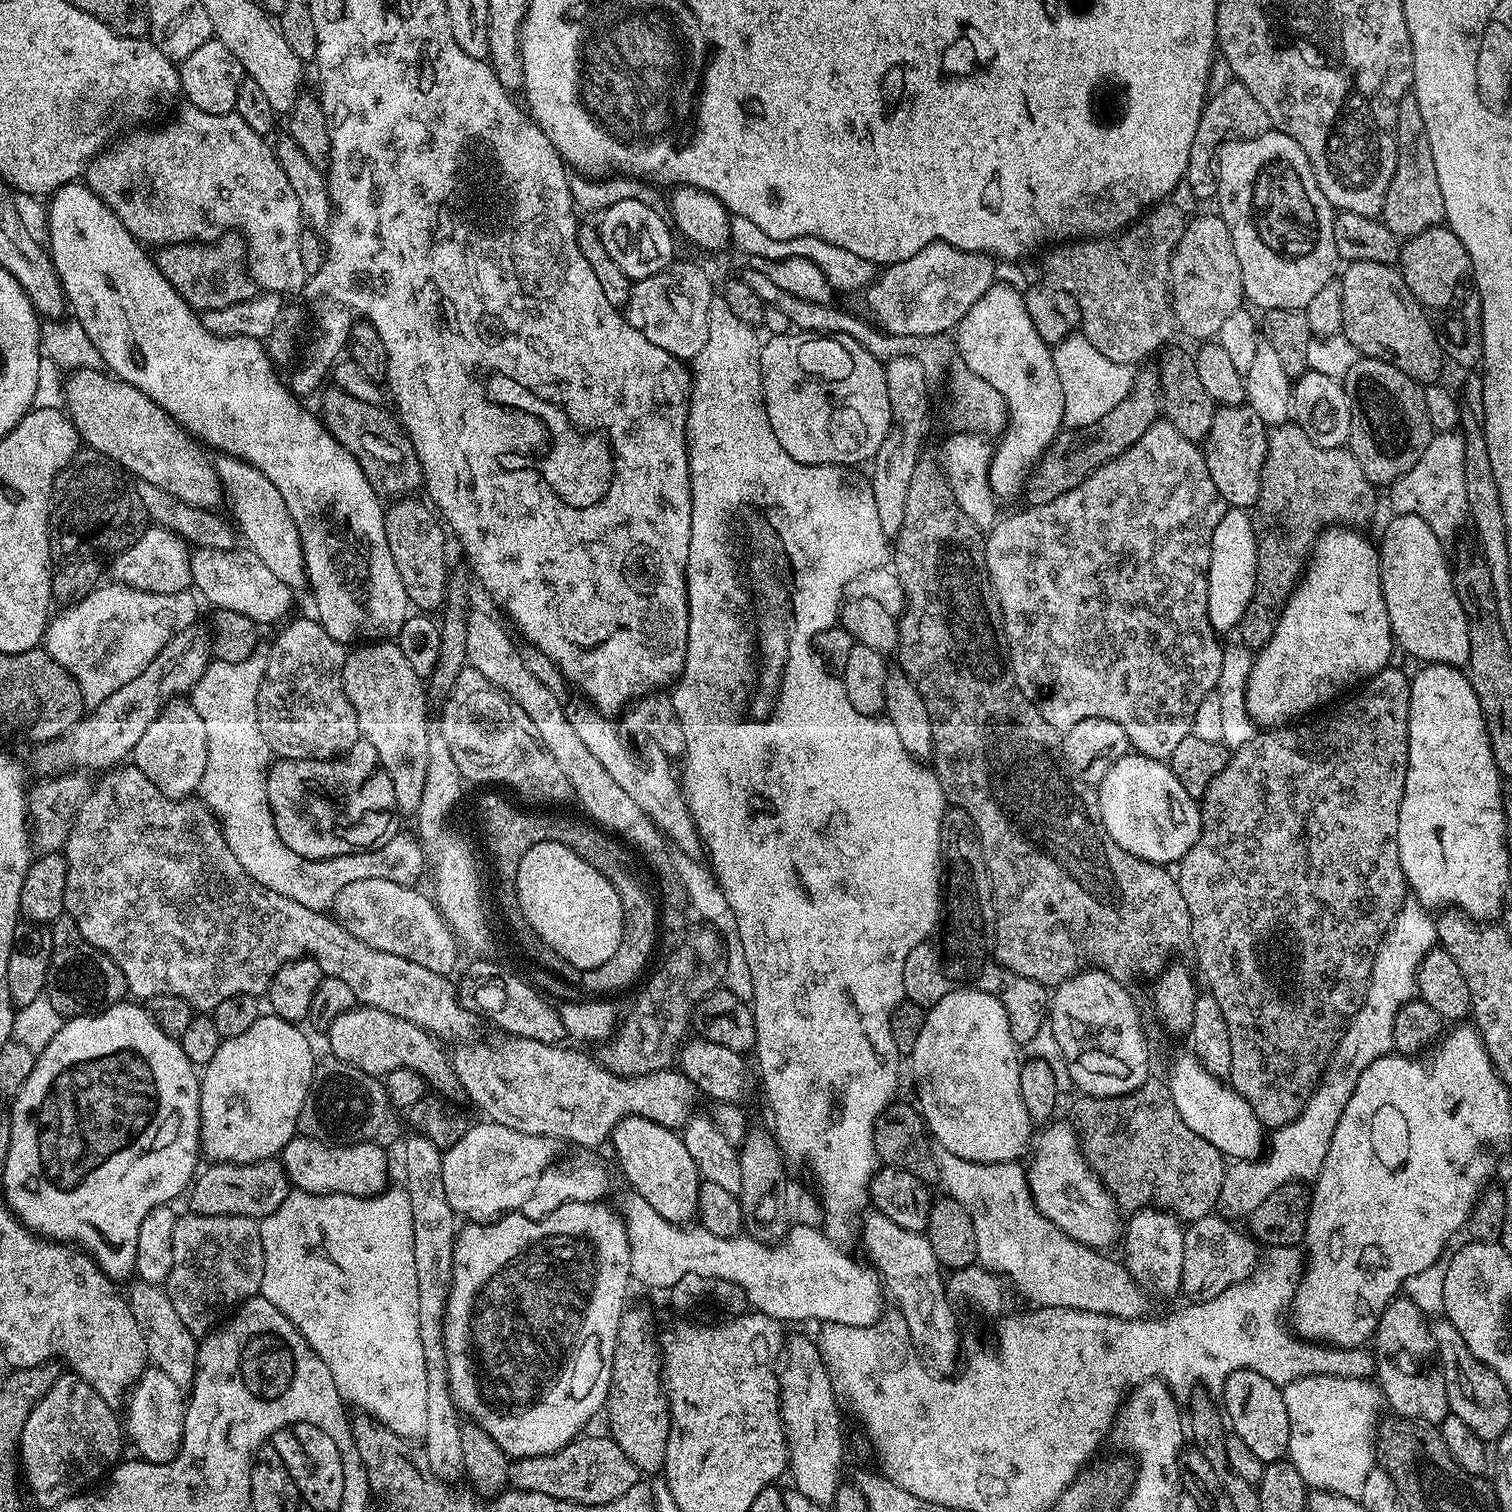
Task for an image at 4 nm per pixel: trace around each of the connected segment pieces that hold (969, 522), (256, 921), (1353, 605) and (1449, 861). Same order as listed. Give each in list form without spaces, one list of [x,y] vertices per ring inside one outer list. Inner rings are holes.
[[[921,458],[914,466],[914,474],[910,478],[910,490],[906,494],[906,514],[902,518],[902,530],[894,537],[894,571],[896,577],[902,582],[902,586],[904,587],[904,598],[906,601],[906,607],[898,620],[900,625],[900,647],[898,649],[898,657],[900,656],[901,664],[899,664],[899,667],[902,669],[904,675],[910,678],[910,682],[914,682],[914,686],[918,690],[918,694],[926,706],[926,714],[930,714],[930,730],[932,731],[932,754],[930,760],[931,763],[936,763],[936,765],[934,765],[934,771],[938,778],[938,782],[944,791],[945,801],[947,801],[951,807],[960,808],[966,814],[970,814],[970,818],[974,822],[976,833],[980,839],[980,849],[984,855],[984,865],[988,868],[988,877],[992,879],[992,902],[996,906],[996,939],[994,941],[996,960],[1001,966],[1005,967],[1006,970],[1013,971],[1016,976],[1030,978],[1034,982],[1043,984],[1044,987],[1049,990],[1055,989],[1056,985],[1062,983],[1063,980],[1069,980],[1071,976],[1076,975],[1077,972],[1085,971],[1085,969],[1089,967],[1088,960],[1093,960],[1093,962],[1096,963],[1093,965],[1095,965],[1099,971],[1105,972],[1107,976],[1113,976],[1115,980],[1121,982],[1129,982],[1128,980],[1155,981],[1156,977],[1160,975],[1160,971],[1168,967],[1170,961],[1175,957],[1172,955],[1174,955],[1175,952],[1182,951],[1183,948],[1187,949],[1192,938],[1190,910],[1186,910],[1186,898],[1182,898],[1179,879],[1168,873],[1167,867],[1151,864],[1142,858],[1138,858],[1134,854],[1130,854],[1126,850],[1122,850],[1122,846],[1118,846],[1118,842],[1114,842],[1114,838],[1110,838],[1110,834],[1106,834],[1106,826],[1102,826],[1102,814],[1100,813],[1100,807],[1098,806],[1098,798],[1096,797],[1097,789],[1093,787],[1093,785],[1083,784],[1081,780],[1077,780],[1076,777],[1068,771],[1067,767],[1062,763],[1060,754],[1061,733],[1054,726],[1050,726],[1050,722],[1046,722],[1046,718],[1042,718],[1042,714],[1038,714],[1038,710],[1032,705],[1030,698],[1026,698],[1026,694],[1022,694],[1022,690],[1016,685],[1016,679],[1012,673],[1012,665],[1008,662],[1008,639],[1004,633],[1004,619],[1002,618],[1002,610],[1000,609],[1000,598],[992,589],[992,583],[988,577],[986,554],[984,553],[984,541],[986,536],[983,531],[980,533],[979,530],[976,529],[975,522],[977,521],[973,519],[971,515],[962,510],[962,506],[958,506],[954,491],[952,491],[948,485],[947,474],[941,468],[939,461],[936,458],[930,458],[930,460],[928,460],[928,458]]]
[[[119,766],[111,771],[105,771],[95,781],[94,787],[84,805],[78,810],[76,819],[72,822],[72,829],[68,835],[68,843],[64,845],[62,854],[66,858],[66,894],[64,895],[64,912],[78,926],[82,938],[90,942],[98,950],[102,950],[109,958],[119,966],[122,974],[128,983],[128,991],[133,997],[147,1002],[154,996],[170,994],[182,998],[192,1009],[200,1014],[210,1014],[218,1006],[218,1002],[226,1002],[226,998],[234,998],[234,994],[250,994],[251,996],[263,997],[268,991],[274,974],[287,960],[299,960],[305,954],[318,962],[321,973],[324,976],[333,976],[342,982],[352,991],[353,997],[361,1005],[386,1010],[386,1014],[394,1014],[398,1018],[406,1018],[406,1022],[414,1022],[423,1032],[428,1032],[437,1041],[460,1040],[456,1042],[468,1042],[473,1039],[476,1032],[476,1012],[471,1008],[464,1008],[457,996],[457,985],[448,981],[449,977],[443,972],[426,970],[426,966],[418,966],[418,962],[410,962],[406,958],[398,958],[398,954],[386,954],[374,950],[374,946],[366,946],[362,938],[354,938],[350,930],[346,930],[340,921],[324,912],[315,912],[307,909],[294,898],[286,898],[286,894],[278,894],[278,890],[270,890],[258,882],[250,882],[246,878],[246,870],[242,870],[242,862],[234,858],[234,850],[226,842],[224,832],[219,826],[206,832],[182,832],[182,834],[158,834],[158,810],[156,806],[162,802],[162,790],[142,774],[134,766]]]
[[[1333,526],[1325,528],[1320,533],[1320,537],[1316,539],[1316,545],[1312,548],[1308,558],[1308,563],[1301,576],[1299,584],[1297,584],[1292,596],[1286,602],[1286,606],[1282,610],[1282,614],[1278,618],[1278,626],[1274,630],[1274,634],[1270,638],[1270,642],[1266,642],[1266,646],[1259,649],[1255,653],[1254,659],[1251,661],[1252,669],[1248,675],[1248,685],[1244,691],[1244,712],[1249,716],[1253,725],[1259,726],[1261,729],[1279,728],[1282,723],[1293,723],[1297,718],[1303,717],[1305,711],[1310,706],[1318,706],[1326,704],[1332,696],[1339,696],[1351,684],[1359,685],[1361,682],[1367,682],[1372,677],[1378,675],[1383,668],[1389,667],[1392,656],[1392,648],[1394,649],[1394,641],[1392,638],[1392,627],[1390,626],[1390,618],[1386,610],[1386,602],[1382,598],[1382,582],[1380,581],[1380,554],[1375,543],[1372,544],[1363,536],[1363,531],[1357,530],[1352,526]]]
[[[1424,664],[1410,680],[1410,708],[1408,710],[1408,769],[1406,770],[1406,786],[1402,794],[1402,806],[1398,810],[1398,858],[1404,871],[1404,879],[1408,882],[1411,895],[1429,910],[1459,910],[1469,920],[1492,922],[1503,913],[1506,907],[1504,895],[1508,892],[1508,848],[1504,845],[1504,798],[1500,792],[1502,777],[1496,769],[1494,754],[1490,746],[1490,738],[1486,730],[1486,722],[1482,714],[1482,706],[1478,706],[1478,694],[1470,686],[1467,675],[1459,668],[1448,664]]]

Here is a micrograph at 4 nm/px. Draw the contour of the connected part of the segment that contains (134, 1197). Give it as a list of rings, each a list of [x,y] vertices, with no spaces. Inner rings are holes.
[[[121,1002],[110,1006],[97,1016],[74,1016],[65,1019],[62,1030],[50,1041],[46,1050],[38,1053],[34,1062],[34,1070],[30,1070],[30,1078],[26,1078],[26,1086],[17,1092],[10,1104],[12,1117],[12,1133],[10,1134],[10,1150],[6,1158],[6,1166],[2,1170],[4,1176],[3,1203],[19,1218],[25,1228],[45,1240],[58,1240],[65,1244],[79,1246],[87,1252],[100,1269],[113,1282],[121,1282],[136,1271],[136,1255],[138,1254],[138,1230],[142,1230],[142,1222],[150,1210],[163,1204],[171,1205],[175,1196],[183,1197],[186,1189],[193,1183],[197,1175],[196,1159],[201,1159],[200,1150],[200,1076],[197,1065],[186,1058],[179,1040],[162,1034],[162,1030],[154,1022],[151,1012],[139,1003]]]

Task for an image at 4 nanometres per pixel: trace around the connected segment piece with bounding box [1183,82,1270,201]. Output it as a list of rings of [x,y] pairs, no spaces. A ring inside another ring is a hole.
[[[1228,82],[1219,90],[1213,91],[1205,103],[1204,112],[1198,122],[1198,130],[1194,130],[1194,142],[1190,142],[1190,162],[1186,166],[1186,174],[1183,178],[1183,183],[1188,185],[1193,197],[1197,201],[1211,201],[1215,197],[1216,169],[1214,165],[1220,145],[1225,144],[1228,140],[1249,140],[1255,136],[1262,135],[1263,132],[1269,131],[1269,128],[1266,110],[1262,110],[1262,106],[1258,106],[1258,98],[1254,98],[1254,94],[1250,94],[1250,90],[1246,90],[1246,86],[1242,86],[1239,82]]]

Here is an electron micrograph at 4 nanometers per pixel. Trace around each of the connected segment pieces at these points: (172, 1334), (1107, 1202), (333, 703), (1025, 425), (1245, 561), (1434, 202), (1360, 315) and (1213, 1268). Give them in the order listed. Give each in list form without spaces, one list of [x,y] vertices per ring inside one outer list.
[[[136,1282],[136,1285],[126,1292],[126,1299],[146,1338],[149,1361],[155,1367],[161,1368],[166,1378],[174,1381],[181,1390],[191,1389],[192,1373],[196,1370],[198,1338],[190,1334],[182,1318],[178,1318],[178,1314],[174,1311],[174,1302],[170,1302],[167,1291],[158,1284]]]
[[[1071,1123],[1047,1125],[1044,1133],[1034,1140],[1032,1165],[1027,1165],[1026,1175],[1032,1201],[1048,1221],[1062,1230],[1072,1240],[1087,1248],[1108,1250],[1122,1236],[1122,1212],[1106,1185],[1093,1172],[1080,1147],[1080,1137]]]
[[[315,618],[287,624],[285,623],[284,630],[277,634],[272,649],[267,649],[266,652],[268,665],[256,699],[258,726],[262,726],[266,742],[272,745],[272,751],[279,759],[331,760],[343,757],[362,739],[354,706],[350,706],[350,698],[346,698],[342,682],[345,645],[330,638],[330,634],[326,634],[326,630]]]
[[[997,282],[966,310],[966,318],[957,324],[954,329],[955,335],[960,335],[960,344],[958,340],[958,360],[963,367],[968,368],[978,378],[990,382],[998,394],[1002,394],[1004,405],[1008,407],[1008,426],[1000,433],[994,444],[992,460],[989,470],[992,475],[993,495],[997,501],[1012,500],[1015,496],[1019,497],[1027,484],[1032,469],[1040,463],[1044,457],[1044,452],[1054,442],[1054,438],[1062,430],[1063,418],[1063,400],[1061,380],[1058,378],[1057,367],[1054,366],[1052,357],[1052,348],[1034,330],[1034,322],[1030,322],[1030,314],[1026,310],[1024,293],[1018,287],[1011,288],[1008,284]]]
[[[1228,508],[1218,526],[1214,526],[1214,538],[1210,542],[1208,621],[1217,633],[1239,629],[1242,614],[1246,614],[1246,606],[1250,606],[1250,594],[1254,594],[1257,558],[1251,515],[1243,508]]]
[[[1409,94],[1402,98],[1402,102],[1396,111],[1396,169],[1390,178],[1390,186],[1386,190],[1382,219],[1386,227],[1388,227],[1388,229],[1392,231],[1395,236],[1397,236],[1397,238],[1411,238],[1417,236],[1418,234],[1422,234],[1426,230],[1430,230],[1431,228],[1443,225],[1445,223],[1445,214],[1446,206],[1442,202],[1442,186],[1438,186],[1438,170],[1434,170],[1434,154],[1430,154],[1430,142],[1426,138],[1426,126],[1424,125],[1424,119],[1418,110],[1418,102],[1416,101],[1416,97]]]
[[[1361,260],[1351,261],[1345,268],[1348,269],[1345,272],[1343,269],[1338,276],[1342,286],[1342,335],[1345,339],[1354,345],[1361,357],[1386,362],[1421,386],[1437,383],[1441,379],[1440,371],[1446,365],[1446,353],[1441,341],[1436,341],[1436,332],[1428,321],[1429,313],[1416,301],[1414,294],[1410,294],[1399,271],[1390,264]]]
[[[1218,1214],[1203,1216],[1191,1221],[1183,1234],[1181,1289],[1197,1296],[1211,1298],[1231,1288],[1233,1284],[1243,1283],[1252,1275],[1258,1262],[1257,1241],[1251,1235],[1236,1230]]]

